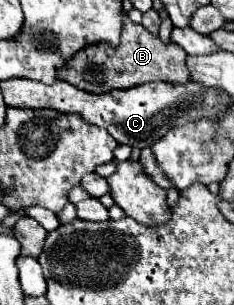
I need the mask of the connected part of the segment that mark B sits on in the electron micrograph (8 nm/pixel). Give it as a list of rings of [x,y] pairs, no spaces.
[[[128,18],[124,22],[122,30],[122,42],[118,48],[112,48],[108,44],[96,44],[88,46],[74,54],[72,60],[66,64],[66,68],[60,72],[60,80],[66,80],[68,84],[86,90],[86,92],[110,92],[114,88],[134,88],[138,84],[146,82],[178,82],[184,84],[190,80],[186,70],[186,52],[176,46],[168,44],[164,46],[158,36],[150,34],[142,24],[132,24]]]

